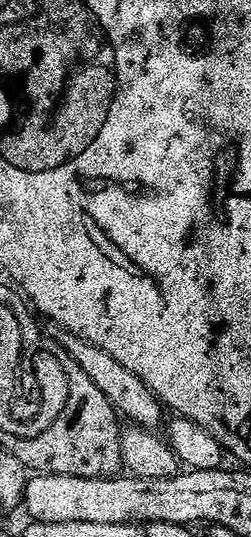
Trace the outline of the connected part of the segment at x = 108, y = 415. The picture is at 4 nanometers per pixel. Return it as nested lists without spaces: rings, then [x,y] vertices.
[[[58,343],[51,349],[53,357],[66,373],[69,380],[69,394],[61,413],[37,438],[32,440],[35,448],[43,451],[40,457],[27,457],[26,468],[42,473],[62,473],[72,477],[99,477],[113,475],[122,468],[121,435],[122,426],[117,426],[119,414],[106,399],[103,391],[87,379],[83,367],[71,359],[64,344]]]

